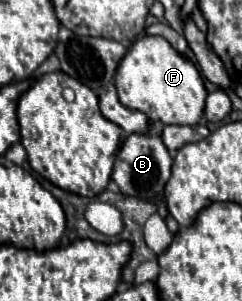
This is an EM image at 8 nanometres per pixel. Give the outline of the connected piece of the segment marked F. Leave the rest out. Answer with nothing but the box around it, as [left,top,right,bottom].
[114,38,206,126]

